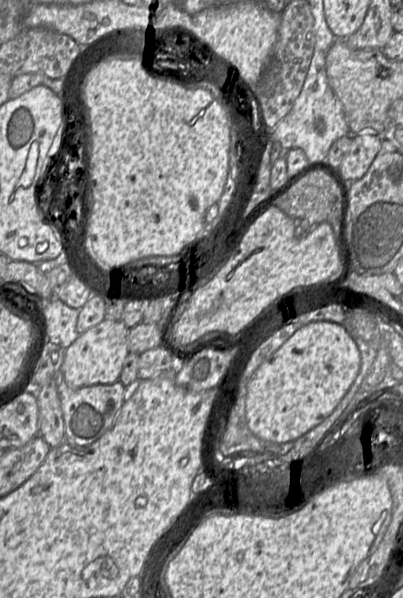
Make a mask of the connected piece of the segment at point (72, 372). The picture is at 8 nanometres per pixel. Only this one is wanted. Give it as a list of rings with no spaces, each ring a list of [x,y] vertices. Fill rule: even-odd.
[[[104,319],[79,334],[65,350],[64,360],[58,373],[59,380],[72,389],[95,384],[113,384],[118,381],[129,353],[128,333],[129,329],[121,320]]]

